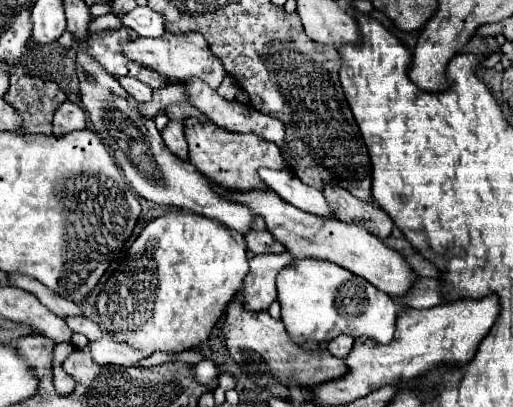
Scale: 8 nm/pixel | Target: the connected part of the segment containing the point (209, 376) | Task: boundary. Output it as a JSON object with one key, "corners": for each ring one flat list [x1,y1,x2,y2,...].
{"corners":[[201,361,201,363,195,363,195,365,191,365,193,367,193,375,195,375,195,379,199,381,199,383,203,383,205,387,209,387,209,391,213,391,215,389,215,377,219,375,219,369,217,369,217,365,213,363,213,361]]}

